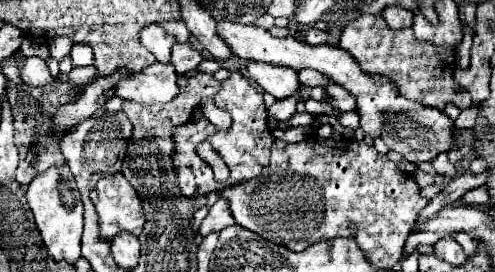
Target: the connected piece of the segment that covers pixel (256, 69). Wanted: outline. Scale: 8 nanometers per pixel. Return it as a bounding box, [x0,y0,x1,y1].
[248,61,300,99]

